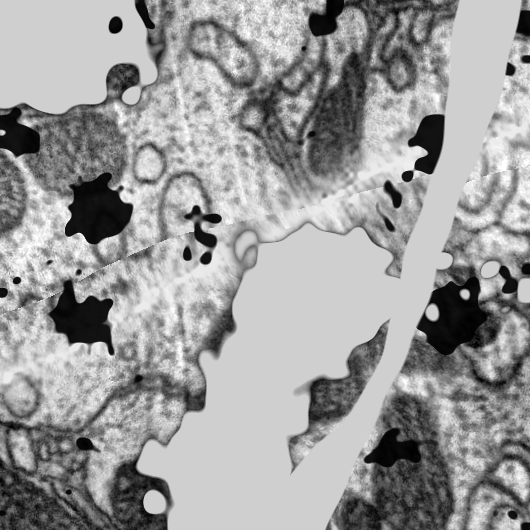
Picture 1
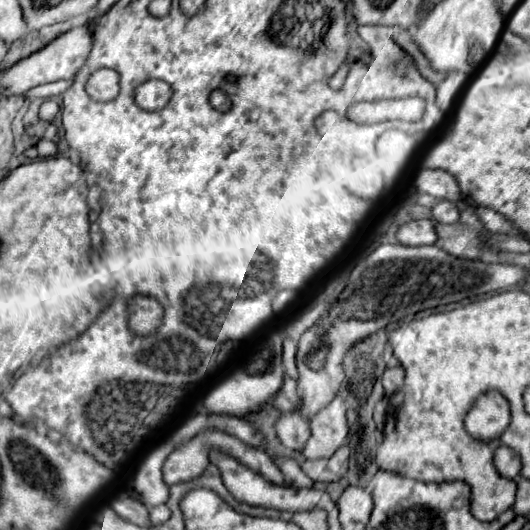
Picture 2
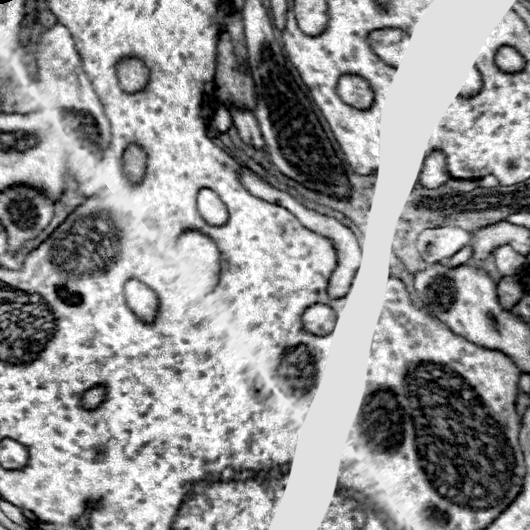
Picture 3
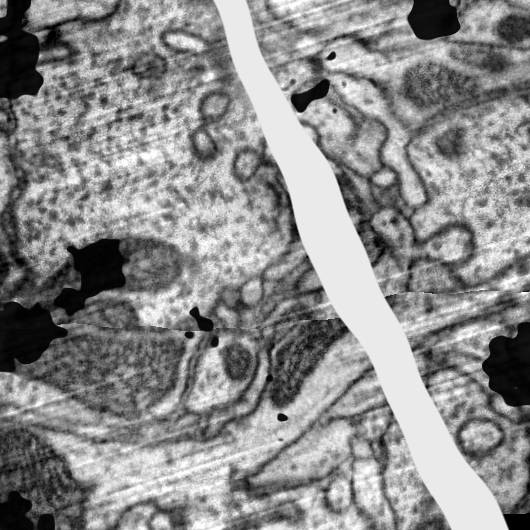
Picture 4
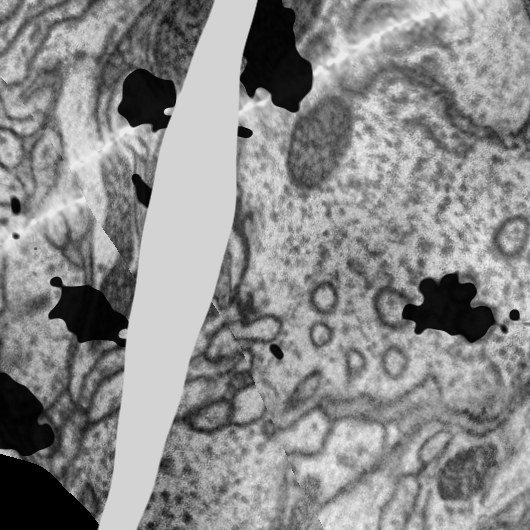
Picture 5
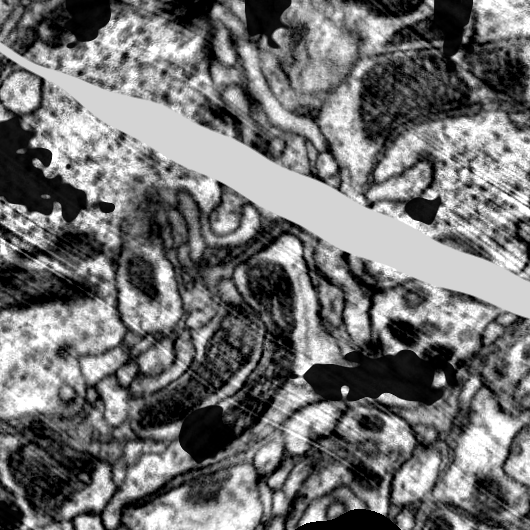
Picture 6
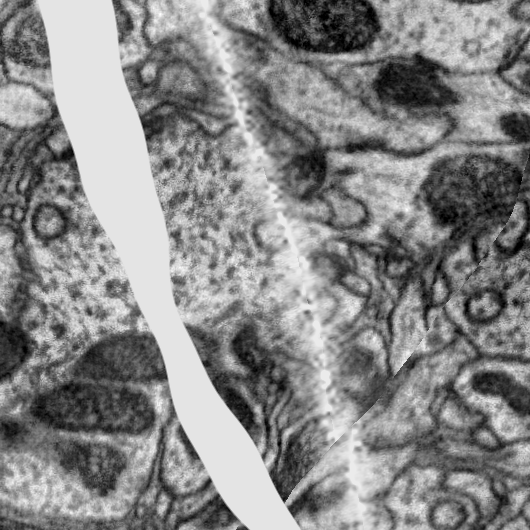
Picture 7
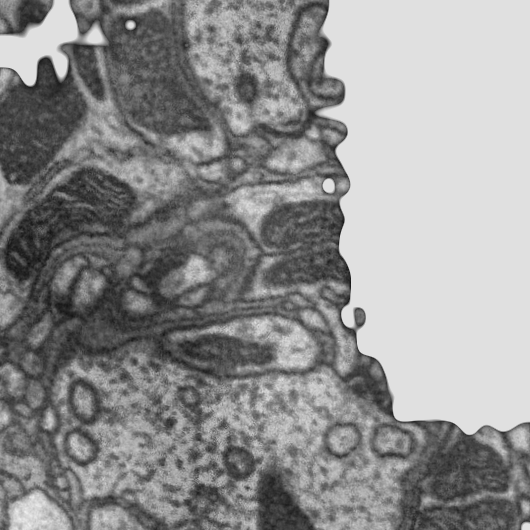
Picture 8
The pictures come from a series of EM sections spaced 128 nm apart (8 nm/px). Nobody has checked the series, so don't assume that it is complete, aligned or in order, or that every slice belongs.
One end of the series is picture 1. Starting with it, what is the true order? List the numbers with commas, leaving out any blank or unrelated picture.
1, 3, 2, 5, 4, 7, 6, 8

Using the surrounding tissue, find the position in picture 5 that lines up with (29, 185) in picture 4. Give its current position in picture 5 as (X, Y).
(459, 110)

